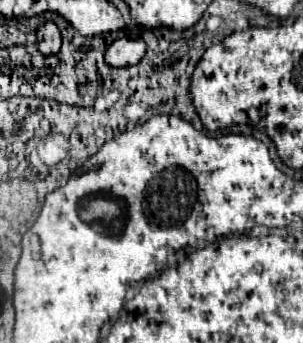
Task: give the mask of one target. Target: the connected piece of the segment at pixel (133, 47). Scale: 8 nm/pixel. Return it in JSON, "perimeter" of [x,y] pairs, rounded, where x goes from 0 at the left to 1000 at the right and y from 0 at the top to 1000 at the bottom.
{"perimeter":[[[422,102],[403,114],[383,114],[343,160],[343,178],[370,195],[429,195],[449,190],[482,149],[482,125],[455,102]]]}

